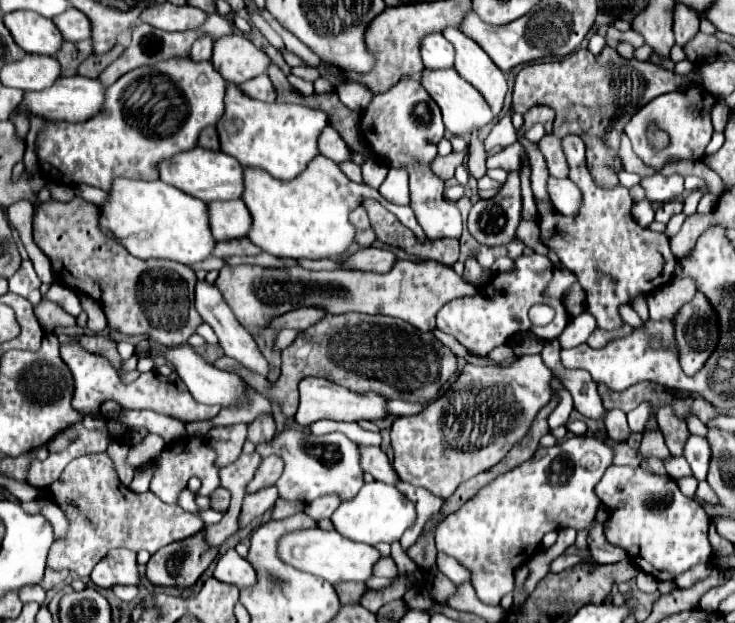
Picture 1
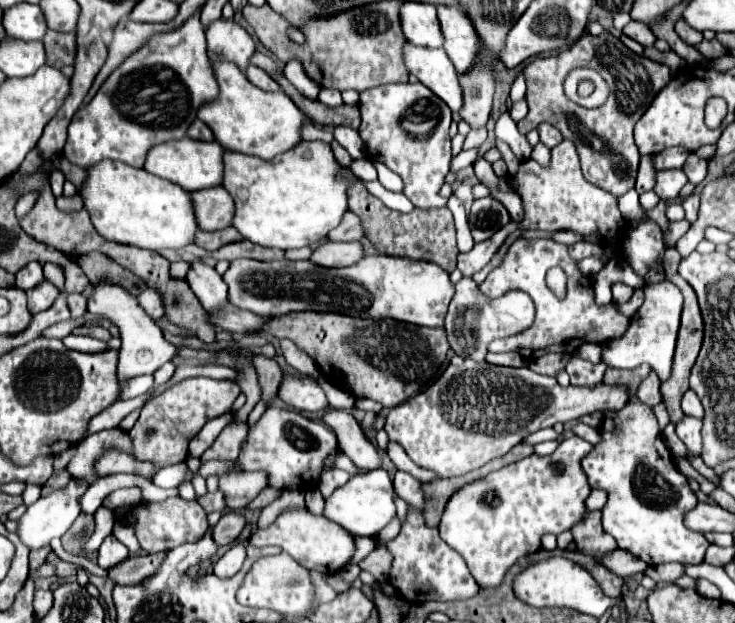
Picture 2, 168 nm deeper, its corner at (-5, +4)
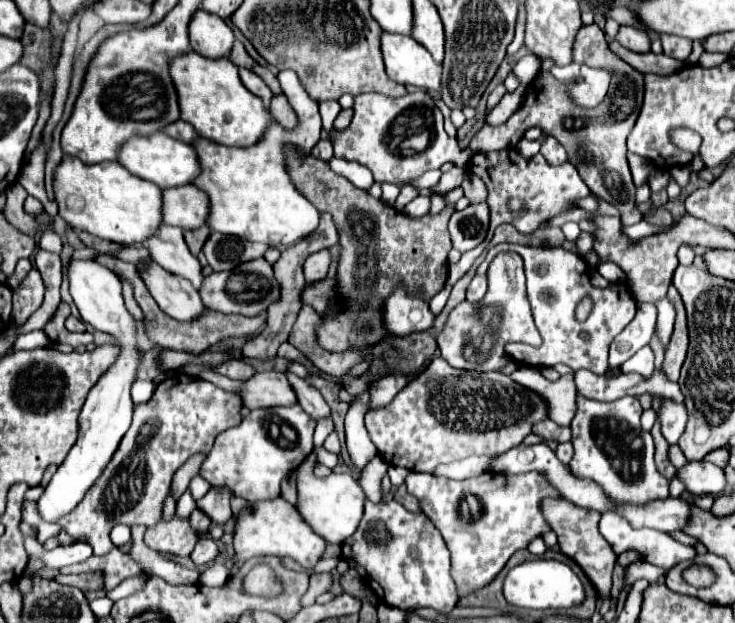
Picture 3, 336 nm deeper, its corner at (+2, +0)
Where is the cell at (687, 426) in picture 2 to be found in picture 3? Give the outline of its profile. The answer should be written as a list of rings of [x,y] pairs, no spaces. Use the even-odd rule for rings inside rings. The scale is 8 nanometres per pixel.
[[[661,398],[661,406],[659,406],[657,414],[659,414],[661,426],[663,426],[661,432],[663,432],[665,440],[669,444],[677,444],[679,436],[685,430],[685,424],[687,424],[685,404],[679,404],[679,402],[669,400],[669,398]]]

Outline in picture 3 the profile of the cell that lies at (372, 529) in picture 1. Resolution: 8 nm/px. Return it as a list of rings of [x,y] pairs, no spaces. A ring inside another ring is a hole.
[[[331,472],[325,478],[317,478],[315,474],[307,476],[301,486],[307,488],[297,488],[297,512],[299,516],[313,528],[315,534],[325,538],[329,544],[341,544],[345,538],[349,538],[363,516],[363,502],[365,502],[365,492],[357,484],[357,478],[353,474],[339,474]]]

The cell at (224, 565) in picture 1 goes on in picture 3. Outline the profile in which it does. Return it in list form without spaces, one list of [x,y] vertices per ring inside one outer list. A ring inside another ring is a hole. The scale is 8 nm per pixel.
[[[221,562],[211,564],[207,570],[203,570],[199,574],[199,584],[203,584],[203,586],[223,586],[227,580],[229,580],[227,578],[227,568]]]

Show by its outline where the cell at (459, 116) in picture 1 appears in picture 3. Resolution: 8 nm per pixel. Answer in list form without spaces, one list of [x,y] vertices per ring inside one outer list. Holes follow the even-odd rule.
[[[381,34],[381,52],[387,76],[399,84],[423,86],[439,94],[441,66],[411,36]]]

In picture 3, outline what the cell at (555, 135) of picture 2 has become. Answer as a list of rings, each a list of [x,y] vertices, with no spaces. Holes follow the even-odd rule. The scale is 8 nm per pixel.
[[[551,136],[545,138],[543,146],[541,146],[541,154],[545,156],[545,160],[551,164],[551,166],[559,166],[559,164],[565,164],[567,162],[567,154],[565,154],[565,148]]]

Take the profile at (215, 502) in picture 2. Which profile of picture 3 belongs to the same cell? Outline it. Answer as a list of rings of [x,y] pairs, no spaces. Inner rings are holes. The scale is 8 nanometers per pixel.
[[[195,510],[195,512],[191,514],[189,522],[191,522],[191,526],[195,528],[195,532],[197,532],[197,534],[205,534],[205,532],[209,530],[209,526],[211,526],[211,520],[209,520],[207,516],[203,516],[203,514],[201,514],[201,510]]]

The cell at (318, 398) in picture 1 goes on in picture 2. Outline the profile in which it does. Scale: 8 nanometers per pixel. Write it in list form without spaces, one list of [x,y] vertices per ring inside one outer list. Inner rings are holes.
[[[284,374],[282,384],[280,384],[280,400],[284,400],[286,404],[294,406],[296,410],[308,412],[308,414],[328,410],[326,392],[320,386],[320,382],[314,380],[312,376],[294,378],[294,376]]]

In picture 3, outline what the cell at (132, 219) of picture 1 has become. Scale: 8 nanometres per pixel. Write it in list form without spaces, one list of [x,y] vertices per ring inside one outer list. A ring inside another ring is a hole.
[[[63,156],[53,176],[55,202],[59,216],[75,230],[89,232],[103,240],[119,244],[145,242],[147,234],[163,222],[161,218],[161,194],[163,190],[147,180],[133,176],[119,162],[103,162],[95,166],[83,164],[75,156]]]

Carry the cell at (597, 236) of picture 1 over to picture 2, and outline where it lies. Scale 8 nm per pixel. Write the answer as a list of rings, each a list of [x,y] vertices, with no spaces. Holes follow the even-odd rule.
[[[572,140],[560,142],[556,148],[552,148],[552,160],[550,168],[538,166],[538,162],[522,160],[520,170],[516,174],[518,180],[518,194],[524,204],[524,220],[520,224],[510,222],[504,226],[498,234],[488,238],[486,242],[475,243],[473,248],[460,253],[457,258],[457,267],[463,276],[471,277],[479,272],[491,260],[496,250],[504,244],[506,236],[514,230],[542,230],[542,232],[558,232],[568,230],[576,232],[580,236],[598,236],[604,244],[622,244],[626,240],[626,220],[620,216],[618,210],[618,198],[606,190],[600,190],[598,186],[586,182],[580,170],[580,158],[576,152],[576,146]]]

